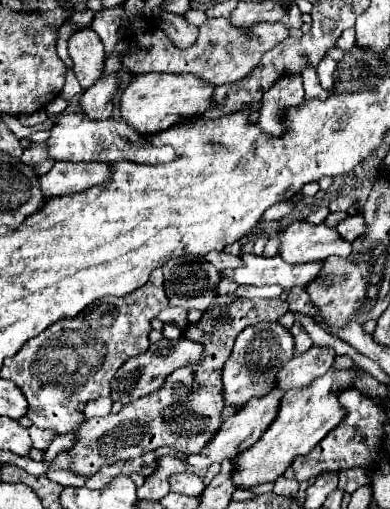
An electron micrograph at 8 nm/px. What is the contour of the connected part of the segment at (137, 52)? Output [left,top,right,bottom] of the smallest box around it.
[123,19,289,85]

